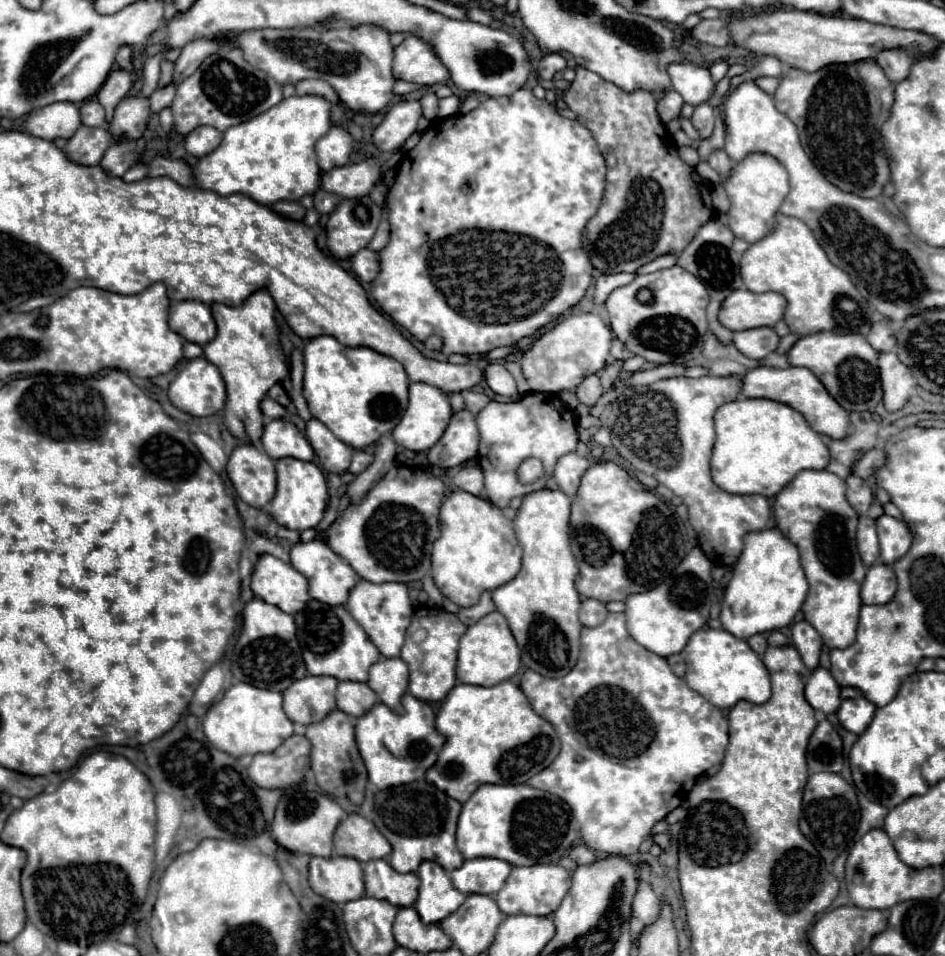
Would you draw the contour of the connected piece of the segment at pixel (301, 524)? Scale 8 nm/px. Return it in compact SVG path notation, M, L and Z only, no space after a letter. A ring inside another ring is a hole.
M293 457L277 461L277 493L271 501L271 515L279 525L295 531L317 527L319 521L323 519L327 501L329 501L327 481L323 471L315 463L305 463Z

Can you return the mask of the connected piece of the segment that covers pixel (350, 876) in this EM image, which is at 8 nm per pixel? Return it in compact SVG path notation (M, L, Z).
M311 857L309 885L333 903L353 901L365 893L363 869L353 857Z

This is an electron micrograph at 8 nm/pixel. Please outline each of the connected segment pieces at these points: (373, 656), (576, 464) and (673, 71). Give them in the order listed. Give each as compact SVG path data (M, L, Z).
M311 599L309 605L295 615L295 623L297 637L303 645L303 661L311 675L331 675L337 681L367 681L369 665L373 665L381 653L343 605L329 607Z
M575 451L559 457L555 473L553 473L559 489L567 495L575 495L577 487L579 487L579 481L583 477L583 473L589 469L589 465L591 465L591 461L587 457L577 455Z
M691 61L683 63L673 63L667 69L671 77L673 89L685 99L689 105L699 105L705 103L715 87L715 81L709 75L709 69L703 65L695 65Z

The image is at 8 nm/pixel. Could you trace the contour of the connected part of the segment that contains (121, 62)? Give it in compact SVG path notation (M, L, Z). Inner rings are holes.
M123 45L117 55L115 55L115 63L125 69L125 71L131 71L131 47L129 45Z

